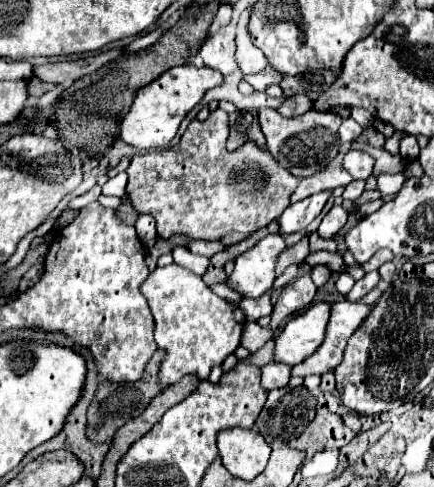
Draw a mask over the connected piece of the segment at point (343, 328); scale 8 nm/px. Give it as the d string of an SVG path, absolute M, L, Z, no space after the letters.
M349 301L333 303L331 317L327 323L327 337L323 339L323 345L319 345L319 349L311 357L295 365L291 373L297 377L307 377L307 375L323 375L325 371L335 369L343 359L347 339L363 323L369 311L371 305L365 303L349 303Z

